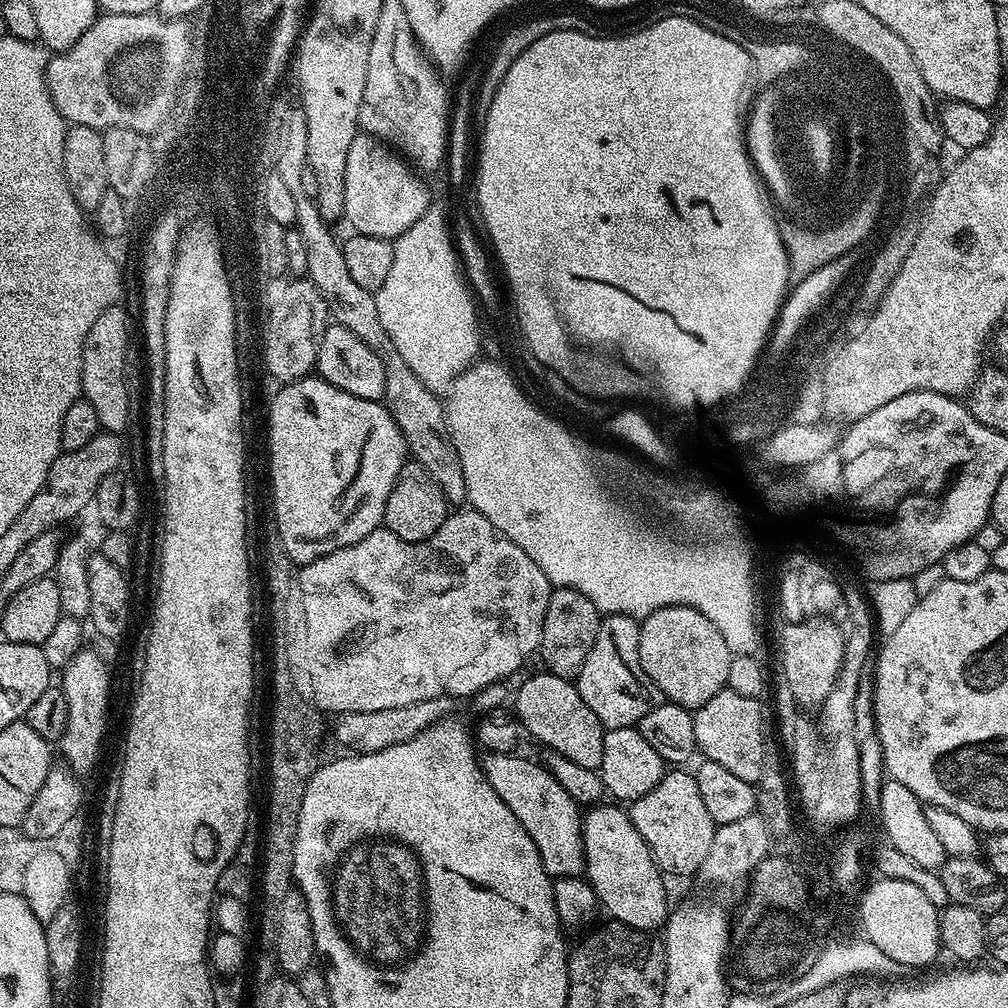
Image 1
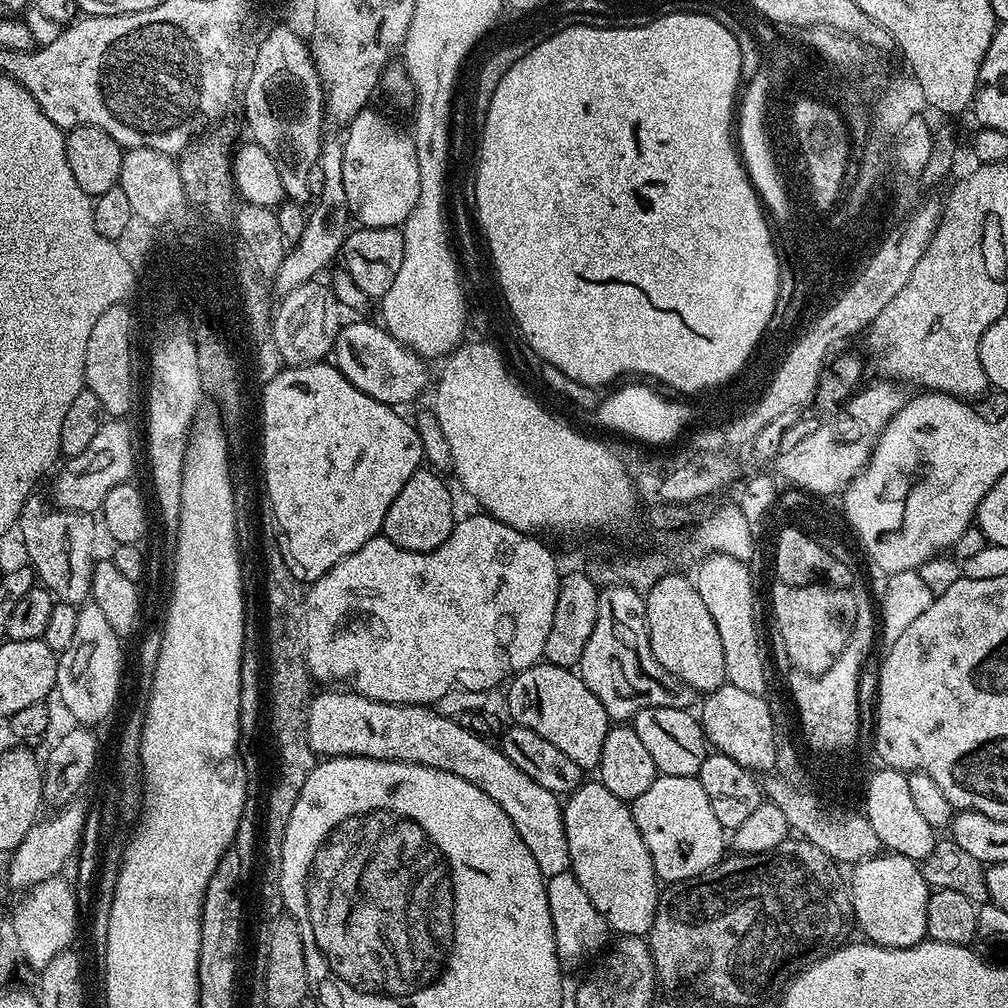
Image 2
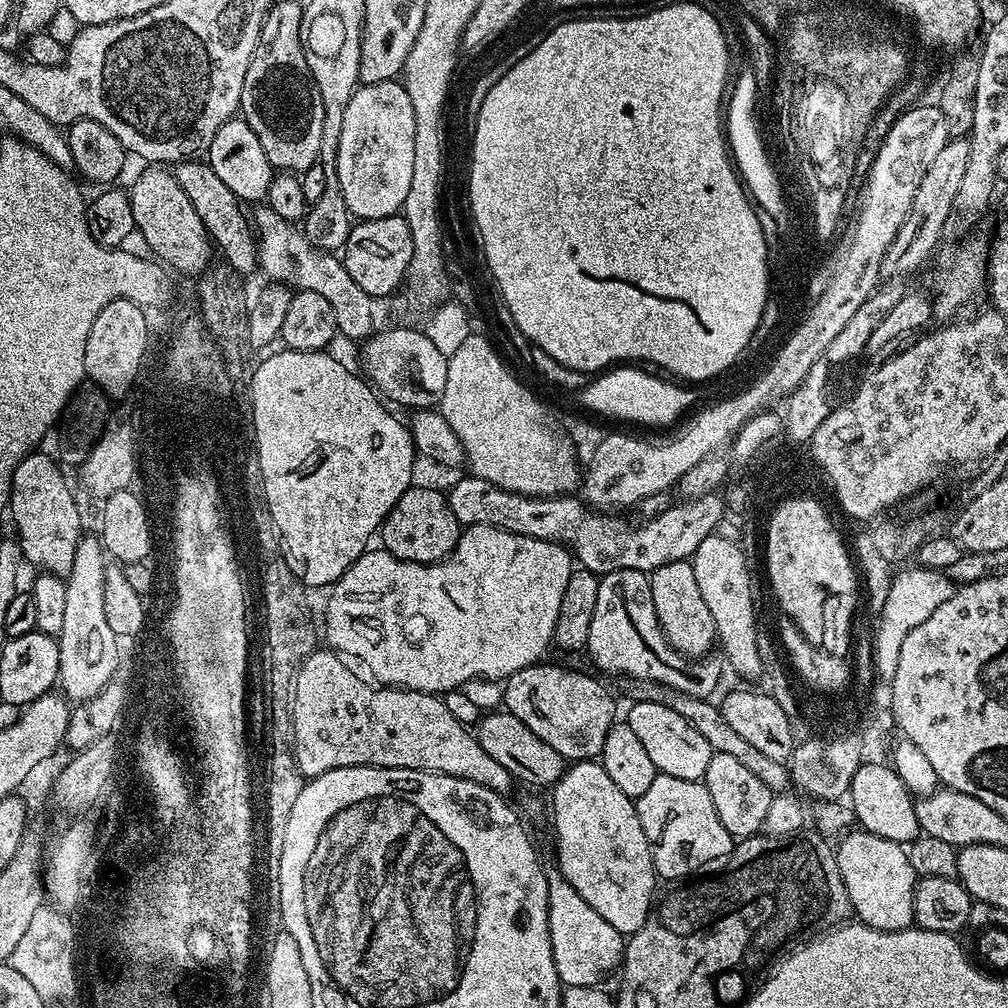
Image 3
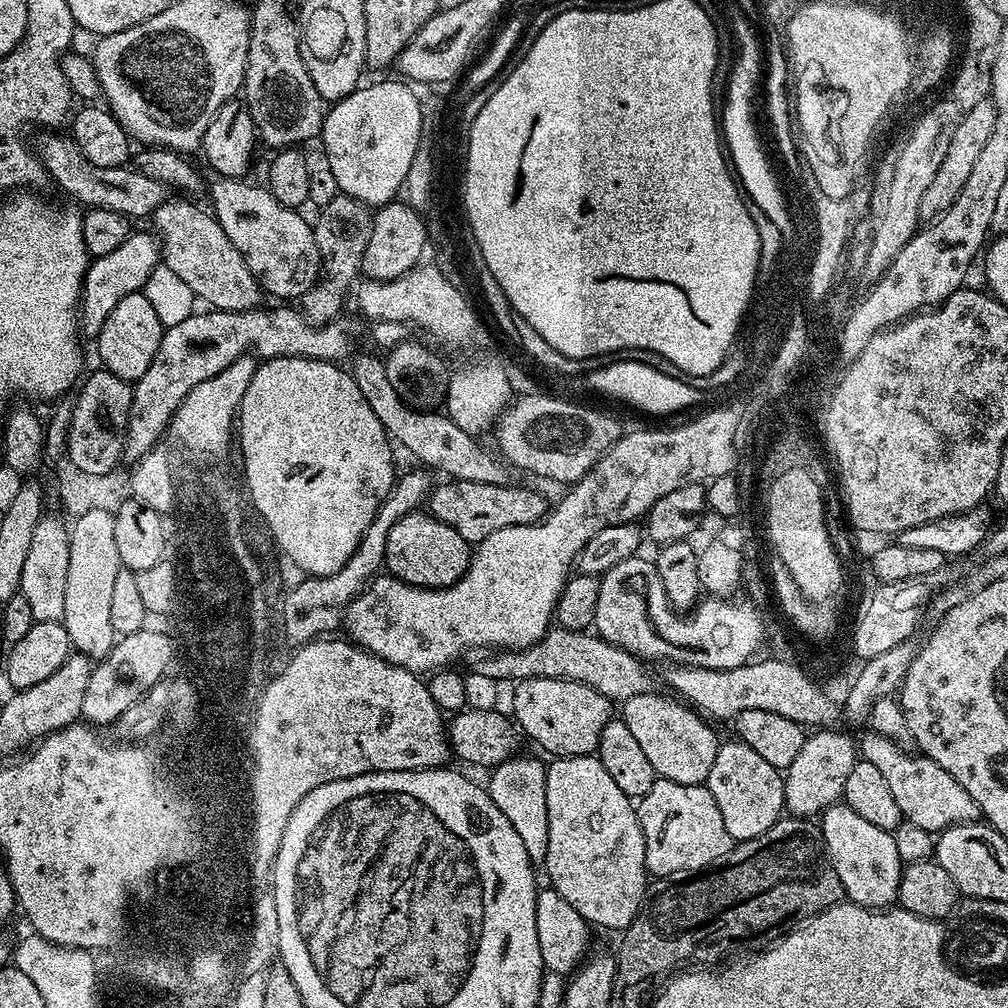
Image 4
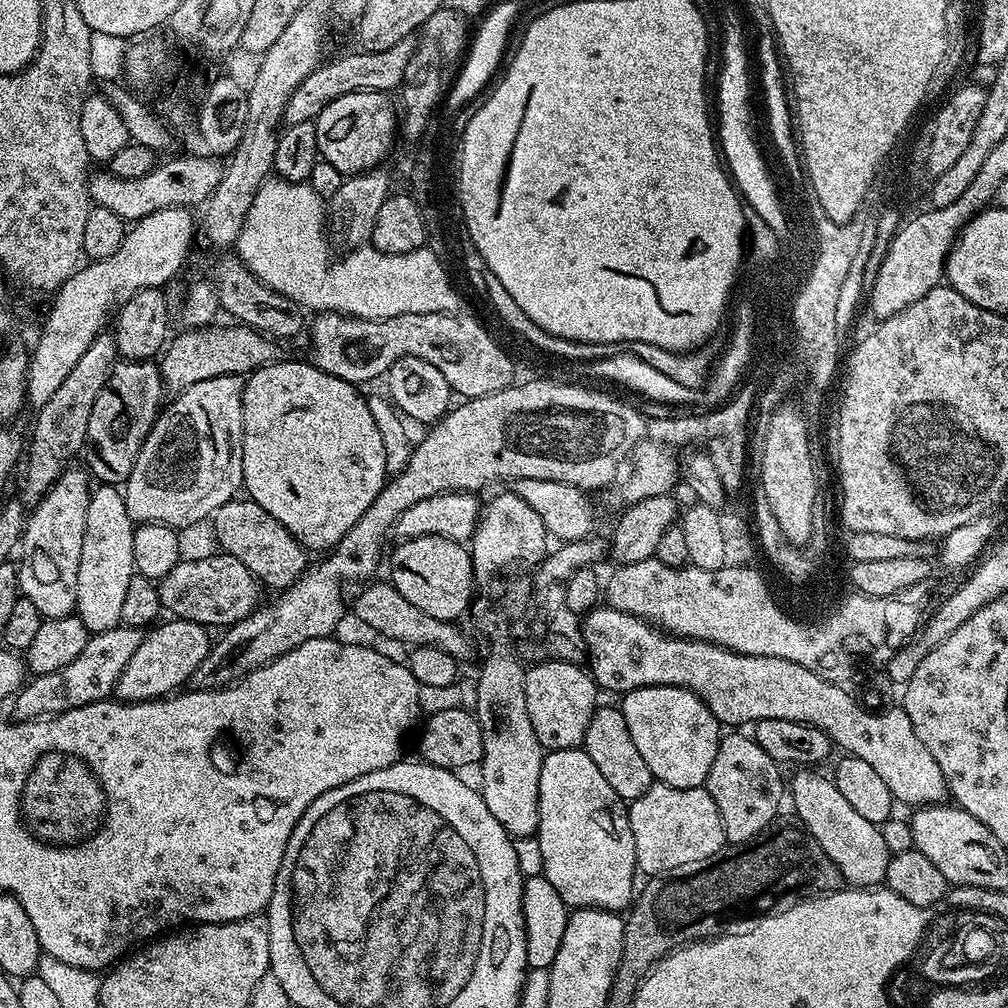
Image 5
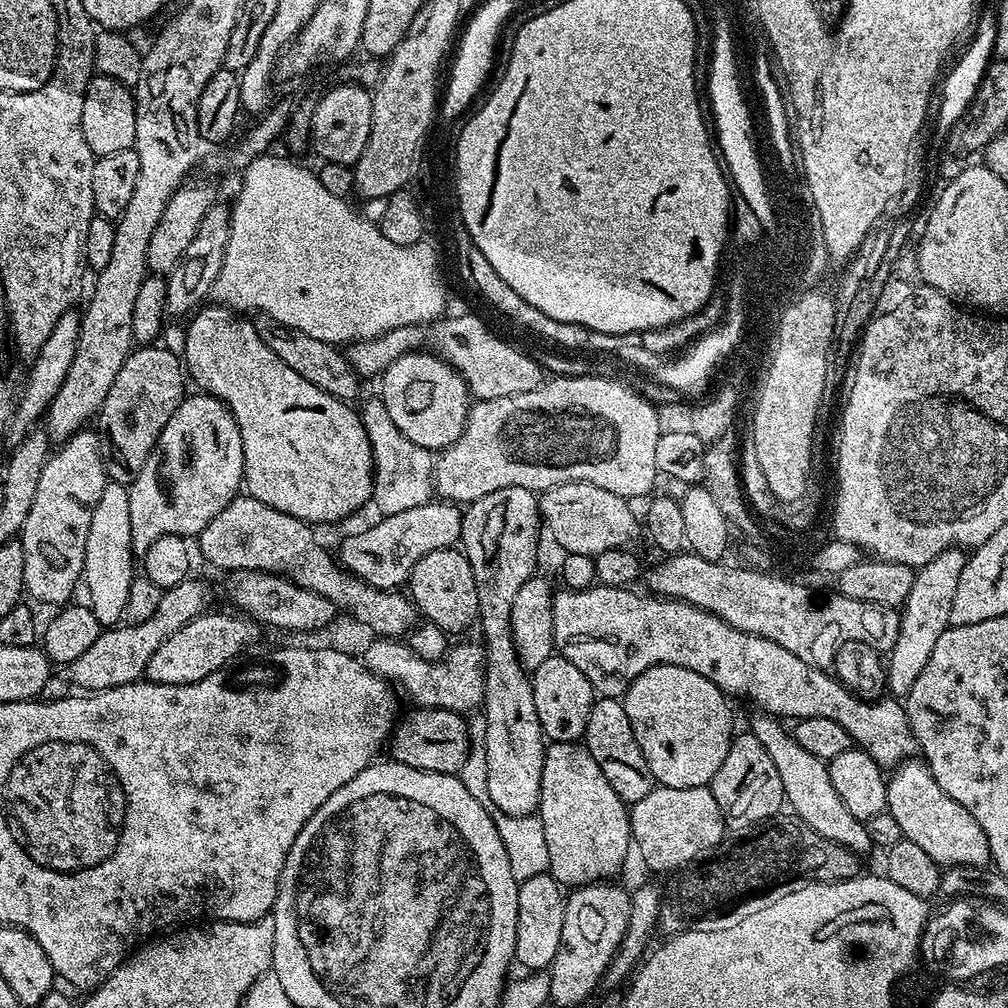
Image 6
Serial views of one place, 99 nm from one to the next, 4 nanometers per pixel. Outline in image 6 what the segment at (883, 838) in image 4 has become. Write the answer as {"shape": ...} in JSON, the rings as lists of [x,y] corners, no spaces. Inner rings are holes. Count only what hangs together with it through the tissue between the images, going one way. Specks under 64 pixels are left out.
{"shape":[[[767,714],[756,715],[758,716],[754,717],[750,724],[750,731],[754,738],[758,738],[758,742],[762,742],[762,746],[766,746],[766,754],[770,754],[770,759],[774,761],[774,767],[778,769],[778,778],[782,778],[785,801],[790,808],[792,804],[791,811],[794,815],[806,822],[810,830],[822,834],[822,838],[846,846],[851,852],[865,854],[864,852],[873,851],[874,845],[868,833],[867,823],[854,818],[854,814],[846,810],[842,798],[838,798],[834,786],[830,783],[827,763],[814,758],[810,750],[798,746],[791,731],[787,727],[784,729],[785,725],[777,717]]]}

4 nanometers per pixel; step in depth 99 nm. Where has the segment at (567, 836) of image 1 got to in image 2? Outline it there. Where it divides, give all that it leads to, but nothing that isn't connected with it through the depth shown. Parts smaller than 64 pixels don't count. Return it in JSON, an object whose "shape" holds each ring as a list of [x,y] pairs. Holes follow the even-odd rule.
{"shape":[[[320,692],[311,697],[308,705],[308,737],[310,746],[317,757],[331,758],[334,756],[365,756],[375,760],[397,760],[407,764],[421,764],[438,770],[446,770],[450,774],[458,774],[458,778],[466,778],[482,794],[490,794],[502,810],[506,810],[506,818],[514,822],[514,830],[526,842],[530,854],[534,854],[534,862],[538,862],[538,870],[549,878],[569,871],[570,850],[566,842],[564,829],[564,809],[561,797],[555,796],[550,790],[538,786],[534,778],[529,778],[491,739],[476,735],[459,719],[443,716],[435,707],[423,704],[387,704],[363,696],[361,692]]]}

